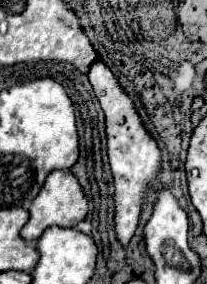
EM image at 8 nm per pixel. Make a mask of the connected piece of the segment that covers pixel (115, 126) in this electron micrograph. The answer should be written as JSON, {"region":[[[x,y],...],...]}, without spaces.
{"region":[[[102,60],[92,62],[88,78],[90,78],[94,94],[100,100],[100,106],[106,114],[108,158],[110,158],[110,168],[112,168],[114,184],[116,184],[116,192],[114,192],[116,234],[118,234],[118,240],[126,246],[138,228],[146,190],[154,180],[158,180],[158,176],[162,172],[162,152],[160,152],[158,142],[152,138],[148,128],[144,126],[142,116],[134,108],[134,98],[120,86],[116,74]]]}

